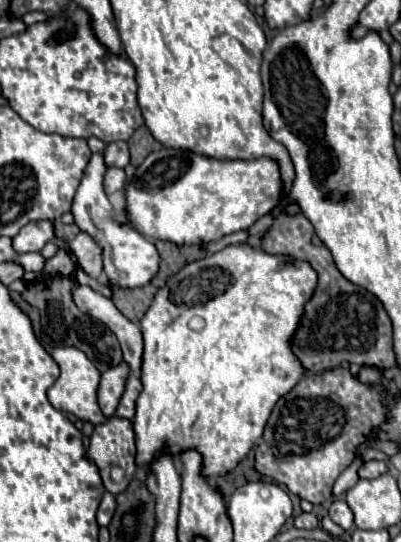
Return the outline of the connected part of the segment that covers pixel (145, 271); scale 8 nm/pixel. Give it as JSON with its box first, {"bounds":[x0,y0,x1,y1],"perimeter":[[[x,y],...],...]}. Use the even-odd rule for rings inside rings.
{"bounds":[73,153,159,287],"perimeter":[[[93,153],[91,161],[83,173],[81,185],[75,193],[73,199],[73,217],[75,217],[75,225],[89,233],[91,237],[95,237],[99,241],[99,245],[103,247],[103,271],[109,277],[111,283],[121,285],[121,287],[139,287],[145,285],[147,281],[151,281],[151,277],[157,273],[157,265],[159,265],[159,255],[155,245],[151,245],[149,239],[145,239],[141,233],[137,233],[131,227],[123,227],[113,219],[113,207],[103,191],[103,175],[107,171],[107,165],[103,161],[103,153]]]}

